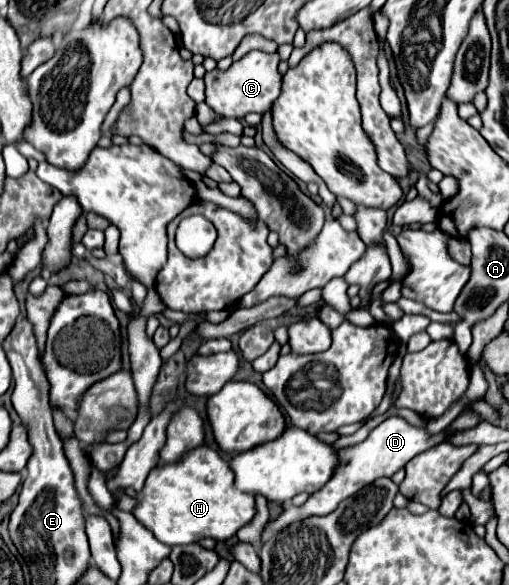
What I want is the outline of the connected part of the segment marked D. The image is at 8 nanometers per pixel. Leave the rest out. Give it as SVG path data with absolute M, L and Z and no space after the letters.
M395 415L387 417L383 423L379 423L369 433L369 437L363 443L359 443L355 447L341 449L341 469L337 469L333 479L321 491L313 493L303 507L293 507L293 505L287 507L281 513L281 517L277 517L279 529L291 525L293 521L311 517L311 515L327 515L327 513L331 513L341 501L345 501L347 497L351 497L357 491L361 491L363 485L373 483L377 477L393 477L401 467L407 465L409 459L413 459L417 453L423 453L425 449L429 449L431 445L441 443L441 441L443 441L443 433L439 433L435 437L429 437L427 429L413 427L403 417L395 417Z

